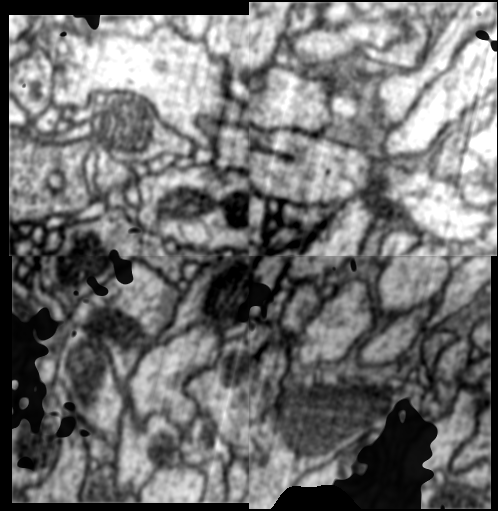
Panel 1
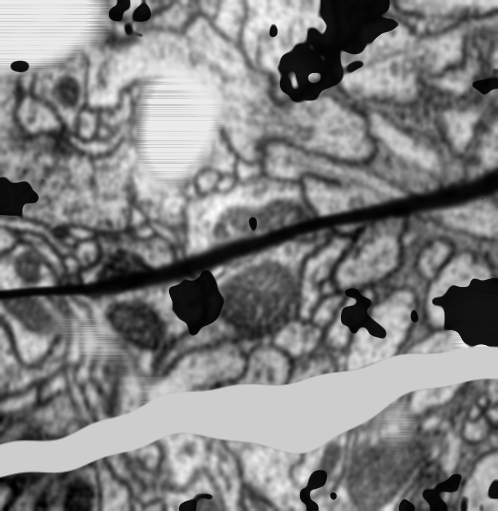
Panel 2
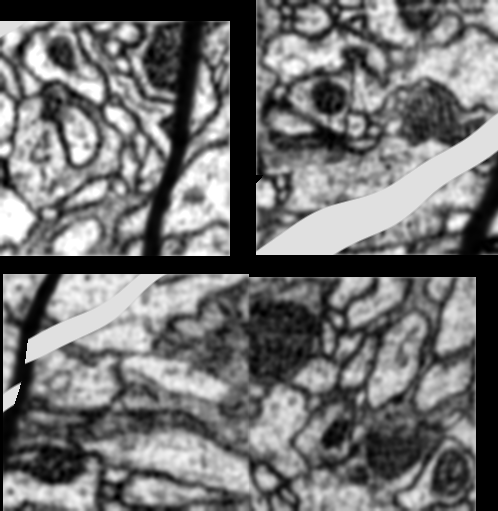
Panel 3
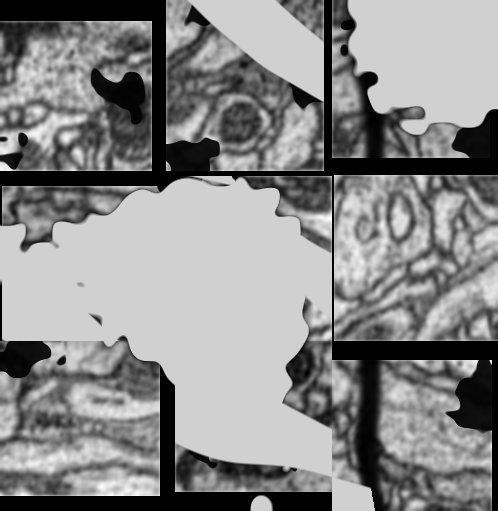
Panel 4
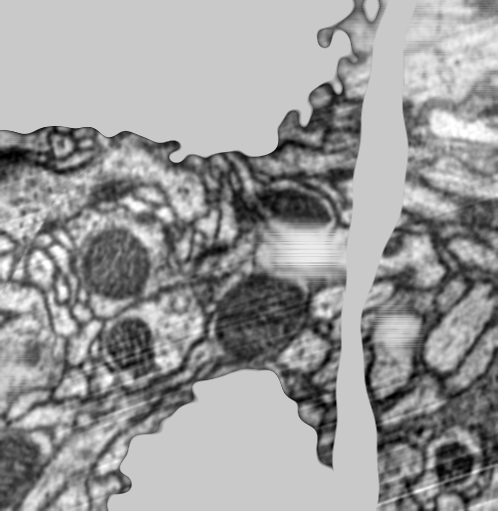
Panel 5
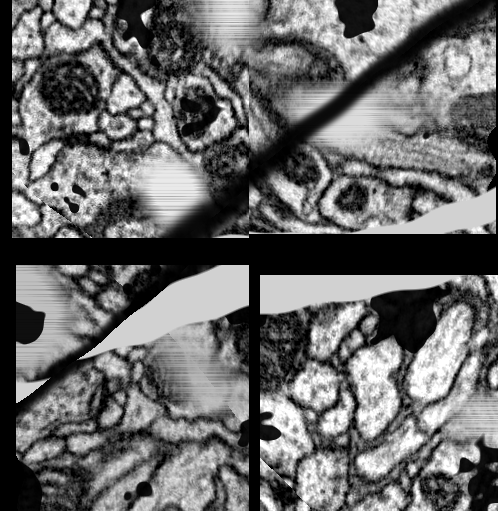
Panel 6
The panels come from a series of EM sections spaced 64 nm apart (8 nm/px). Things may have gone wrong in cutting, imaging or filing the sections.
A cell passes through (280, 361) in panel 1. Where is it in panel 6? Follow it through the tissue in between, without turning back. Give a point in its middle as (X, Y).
(323, 482)

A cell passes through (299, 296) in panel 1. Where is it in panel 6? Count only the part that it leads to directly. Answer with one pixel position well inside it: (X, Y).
(337, 421)

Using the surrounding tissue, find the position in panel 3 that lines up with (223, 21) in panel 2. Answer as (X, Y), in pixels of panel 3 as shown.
(484, 22)

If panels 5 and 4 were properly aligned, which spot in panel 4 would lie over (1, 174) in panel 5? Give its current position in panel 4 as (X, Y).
(42, 31)

